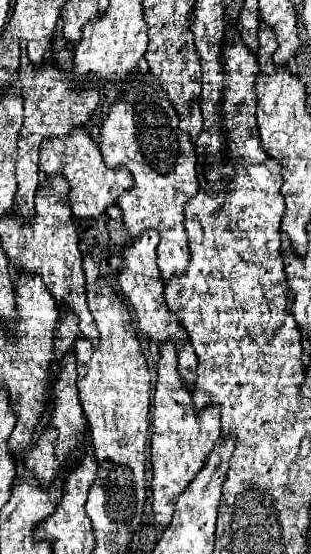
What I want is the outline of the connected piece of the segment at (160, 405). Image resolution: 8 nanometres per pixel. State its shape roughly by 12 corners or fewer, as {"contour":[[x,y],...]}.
{"contour":[[175,346],[157,364],[153,516],[171,524],[177,496],[221,434],[219,406],[197,414]]}

